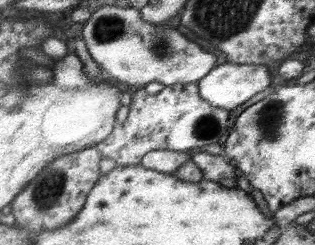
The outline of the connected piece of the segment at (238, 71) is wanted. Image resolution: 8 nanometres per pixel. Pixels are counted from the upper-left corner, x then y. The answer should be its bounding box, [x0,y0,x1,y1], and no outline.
[196,62,271,111]

